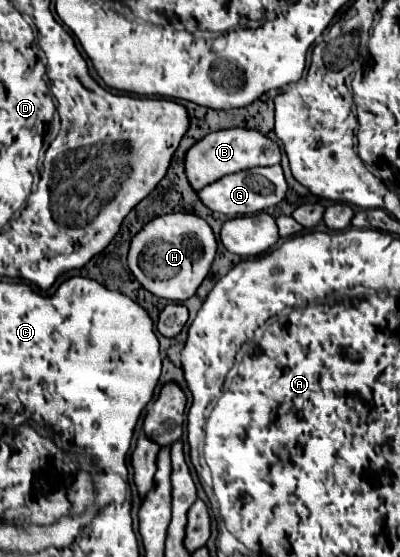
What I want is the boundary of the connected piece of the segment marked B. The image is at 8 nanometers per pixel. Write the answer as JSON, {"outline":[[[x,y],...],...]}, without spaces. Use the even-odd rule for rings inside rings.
{"outline":[[[229,128],[229,130],[219,130],[201,138],[185,156],[185,172],[191,186],[195,190],[201,190],[227,174],[235,174],[255,166],[275,166],[279,164],[279,160],[281,160],[281,150],[277,142],[273,142],[271,138],[263,136],[257,130]]]}

